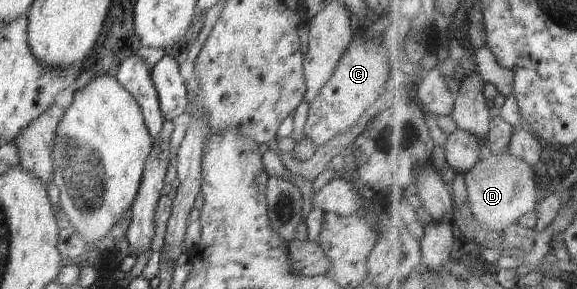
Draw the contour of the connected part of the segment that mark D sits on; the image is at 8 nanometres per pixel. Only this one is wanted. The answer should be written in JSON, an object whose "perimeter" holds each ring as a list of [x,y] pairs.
{"perimeter":[[[488,154],[477,167],[465,177],[471,208],[481,224],[502,228],[517,224],[529,213],[537,211],[540,204],[535,169],[524,159],[507,154]]]}

